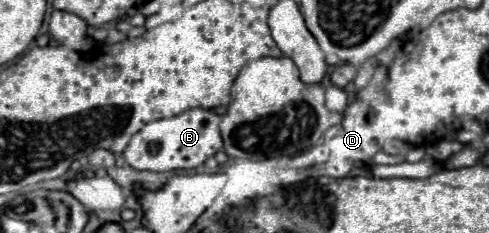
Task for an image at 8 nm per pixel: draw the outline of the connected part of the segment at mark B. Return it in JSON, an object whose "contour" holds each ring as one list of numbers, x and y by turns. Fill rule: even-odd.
{"contour":[[190,109,170,119,158,119,132,137,124,151,124,159,138,171,174,171,174,169,196,169,208,157,214,157,222,149,220,137,220,115,212,109]]}

